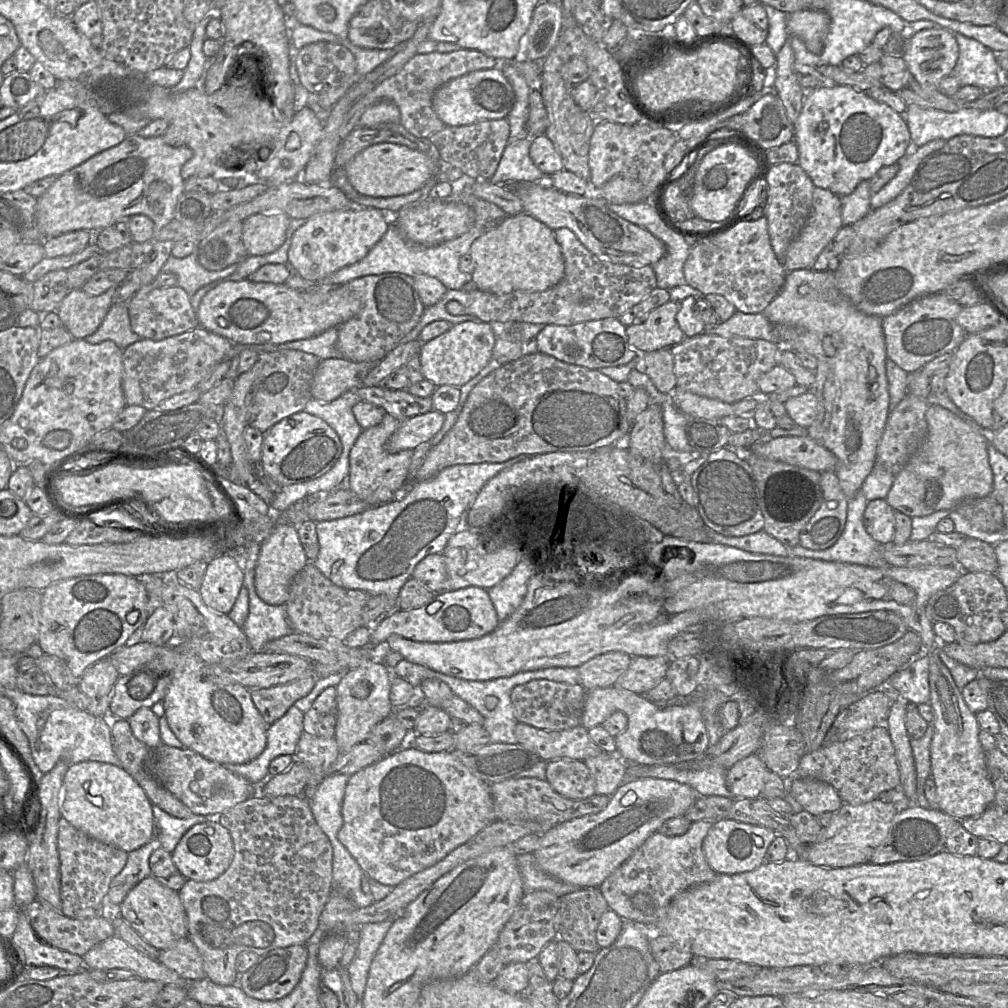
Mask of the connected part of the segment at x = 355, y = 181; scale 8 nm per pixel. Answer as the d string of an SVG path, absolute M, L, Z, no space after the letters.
M387 142L364 149L346 166L346 177L350 185L358 193L372 197L394 197L412 193L434 176L437 176L437 162L426 153Z

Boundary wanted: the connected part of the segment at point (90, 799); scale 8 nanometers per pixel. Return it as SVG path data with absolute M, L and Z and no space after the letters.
M108 763L71 764L60 790L59 810L64 819L87 836L127 853L141 848L155 836L152 806L143 789L125 770Z

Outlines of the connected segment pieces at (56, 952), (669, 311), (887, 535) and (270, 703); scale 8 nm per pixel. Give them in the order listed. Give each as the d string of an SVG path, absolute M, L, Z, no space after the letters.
M18 909L18 923L12 936L7 937L9 945L22 963L47 963L61 970L61 973L78 972L85 969L83 958L53 947L42 941L34 932L24 909Z
M668 301L643 317L639 322L626 327L628 342L638 353L647 353L662 348L669 348L680 343L685 335L680 329L676 314L680 310L680 302Z
M876 499L867 504L864 513L865 529L881 545L889 545L893 542L895 512L886 499Z
M307 674L287 684L251 690L251 698L268 725L282 718L291 706L307 696L313 689L317 677Z

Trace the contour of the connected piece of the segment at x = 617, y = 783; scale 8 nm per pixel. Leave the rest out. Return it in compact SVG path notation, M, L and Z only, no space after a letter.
M601 752L584 763L595 779L595 795L612 796L625 780L628 764L615 753Z

